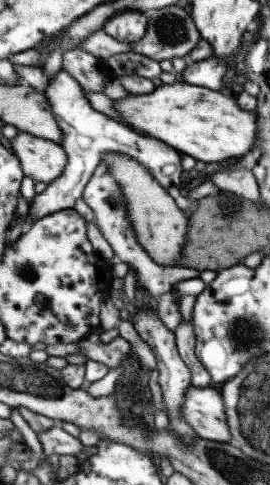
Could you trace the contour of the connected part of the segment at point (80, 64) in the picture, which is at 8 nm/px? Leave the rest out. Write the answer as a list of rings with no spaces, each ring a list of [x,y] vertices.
[[[83,49],[66,50],[62,60],[63,71],[73,76],[83,90],[103,92],[106,83],[115,77],[103,59]]]

